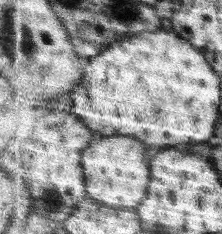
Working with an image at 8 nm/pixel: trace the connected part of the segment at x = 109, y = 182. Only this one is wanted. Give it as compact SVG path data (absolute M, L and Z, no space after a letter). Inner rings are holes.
M107 137L95 141L83 155L89 196L115 208L139 208L147 199L153 181L151 161L159 149L145 145L135 137Z

